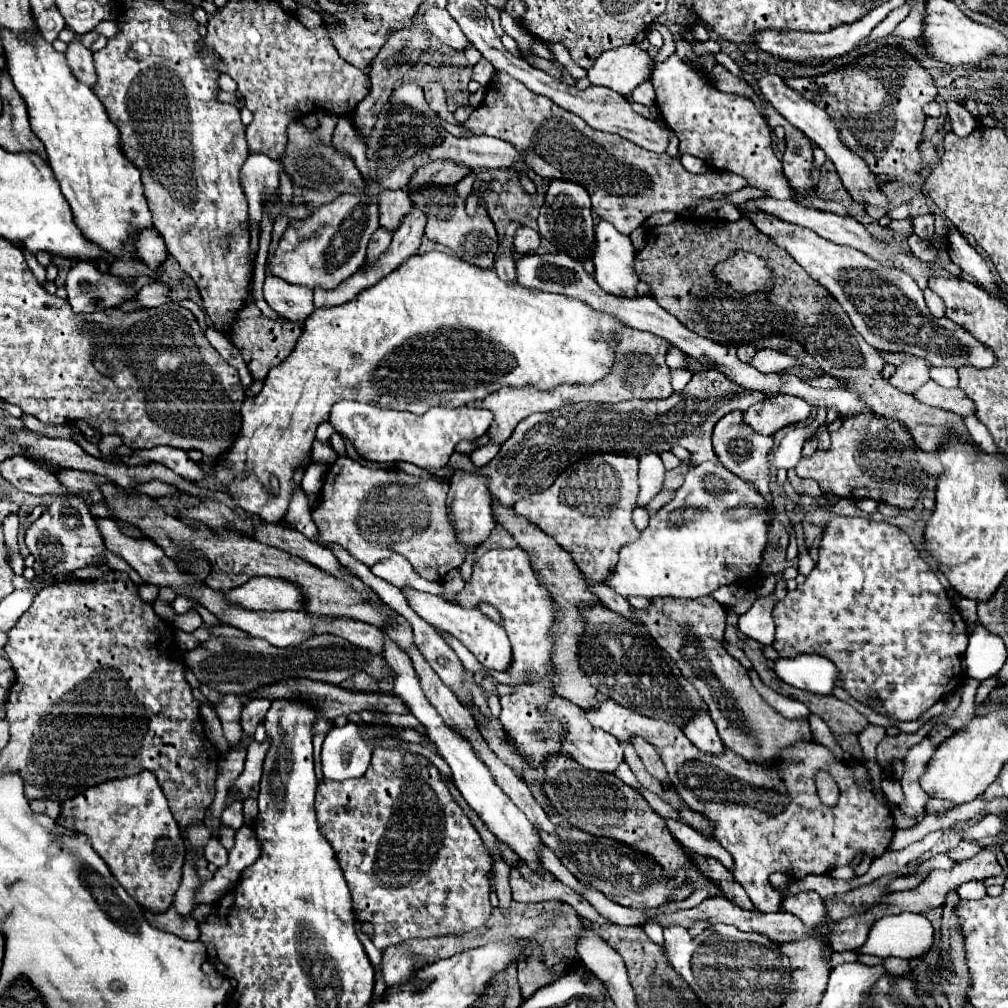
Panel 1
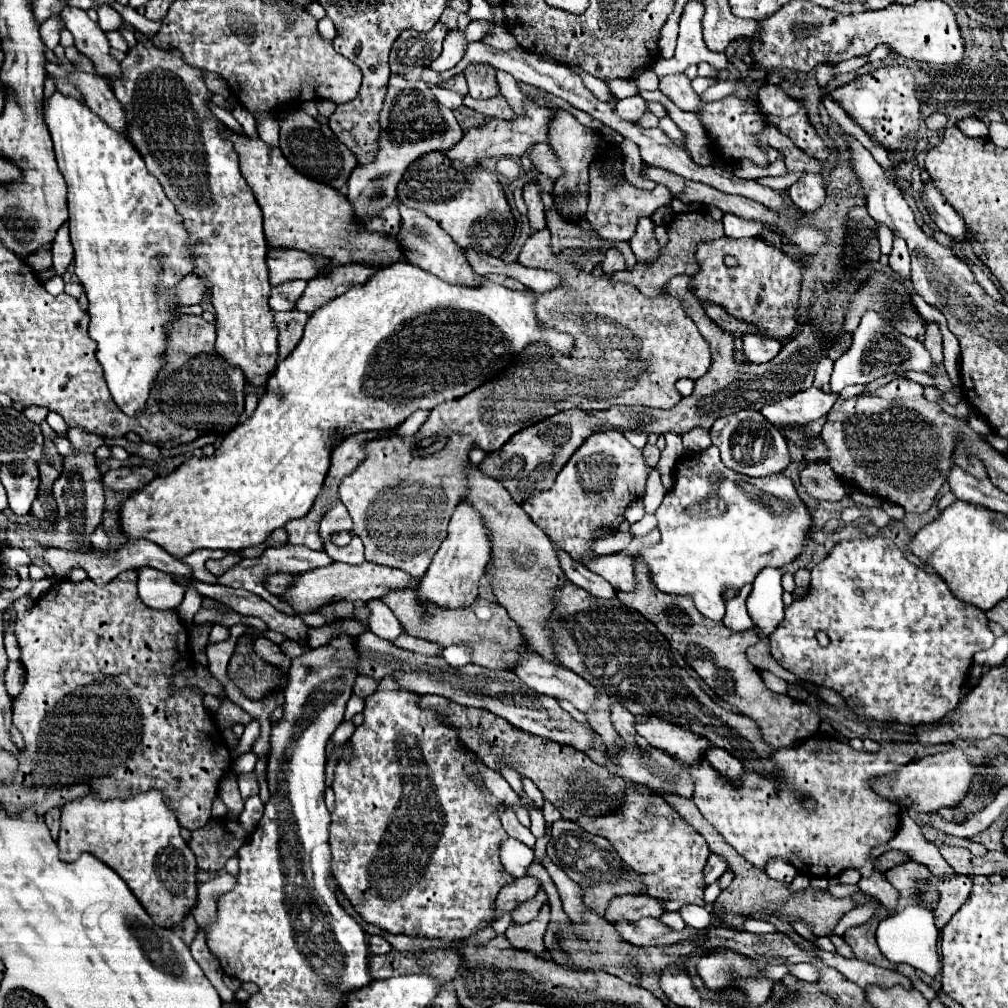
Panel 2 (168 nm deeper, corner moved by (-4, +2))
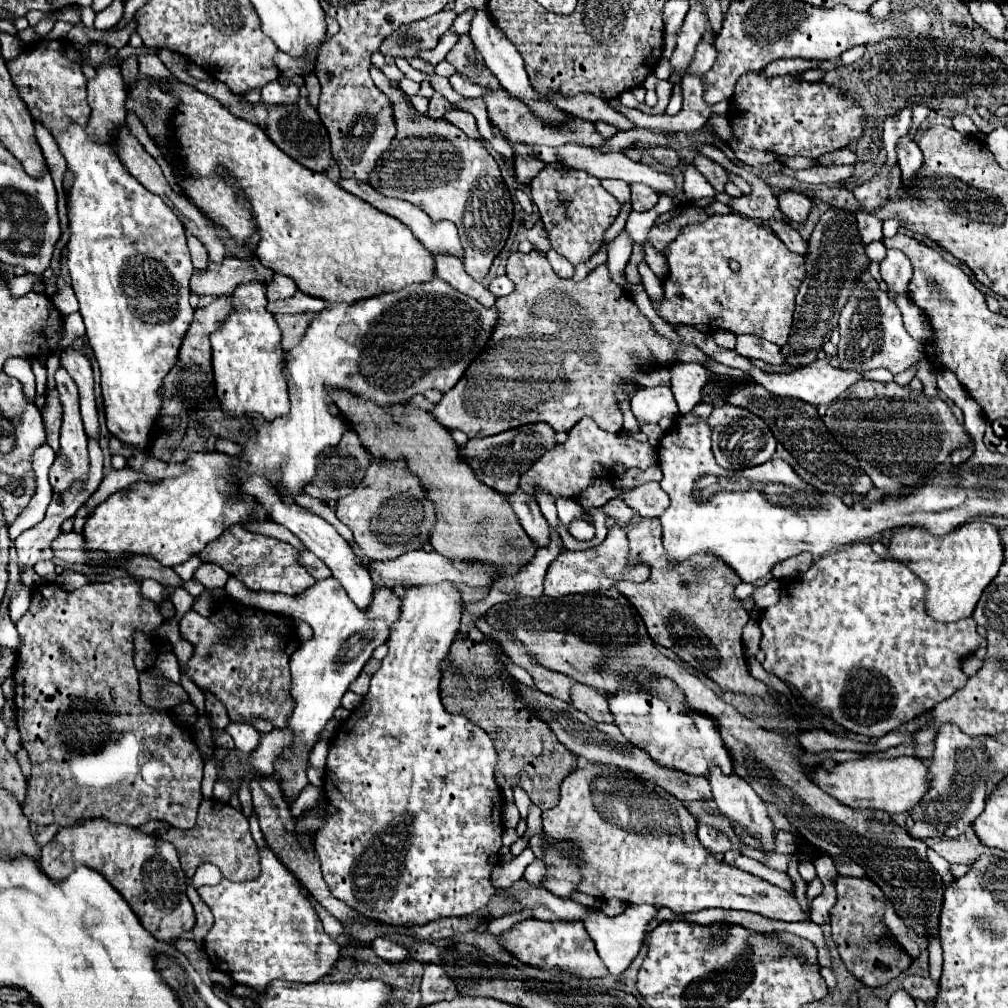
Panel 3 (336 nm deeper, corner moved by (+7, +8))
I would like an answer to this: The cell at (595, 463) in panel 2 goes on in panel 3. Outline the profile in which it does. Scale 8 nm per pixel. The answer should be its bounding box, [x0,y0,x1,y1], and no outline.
[520,419,656,499]

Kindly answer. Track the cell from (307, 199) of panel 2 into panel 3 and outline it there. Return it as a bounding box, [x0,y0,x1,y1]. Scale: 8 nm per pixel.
[160,79,434,303]

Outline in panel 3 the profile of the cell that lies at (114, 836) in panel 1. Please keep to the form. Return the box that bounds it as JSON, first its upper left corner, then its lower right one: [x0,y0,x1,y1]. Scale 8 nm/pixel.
[40,817,194,941]

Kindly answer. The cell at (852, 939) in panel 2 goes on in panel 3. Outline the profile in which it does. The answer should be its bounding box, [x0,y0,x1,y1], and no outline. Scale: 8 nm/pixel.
[830,877,910,987]

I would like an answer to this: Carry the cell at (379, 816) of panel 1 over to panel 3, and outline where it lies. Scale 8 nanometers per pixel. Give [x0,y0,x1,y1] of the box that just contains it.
[316,583,502,925]

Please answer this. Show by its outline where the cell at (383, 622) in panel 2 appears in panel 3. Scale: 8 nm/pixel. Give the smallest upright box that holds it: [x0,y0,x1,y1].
[248,479,374,609]

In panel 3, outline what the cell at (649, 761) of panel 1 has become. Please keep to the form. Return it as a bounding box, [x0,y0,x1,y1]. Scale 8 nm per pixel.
[572,683,612,723]

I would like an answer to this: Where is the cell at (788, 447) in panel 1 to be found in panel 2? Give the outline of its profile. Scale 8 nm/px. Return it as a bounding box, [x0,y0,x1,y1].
[831,311,933,391]

